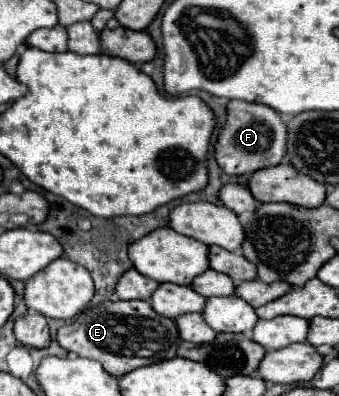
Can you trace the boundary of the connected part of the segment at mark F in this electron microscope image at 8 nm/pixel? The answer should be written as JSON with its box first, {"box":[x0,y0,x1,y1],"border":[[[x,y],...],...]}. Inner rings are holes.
{"box":[213,101,287,177],"border":[[[229,101],[227,105],[227,121],[219,131],[217,143],[213,147],[213,155],[217,165],[233,177],[251,175],[253,171],[279,165],[285,155],[287,127],[281,121],[279,113],[257,103],[247,101]]]}

